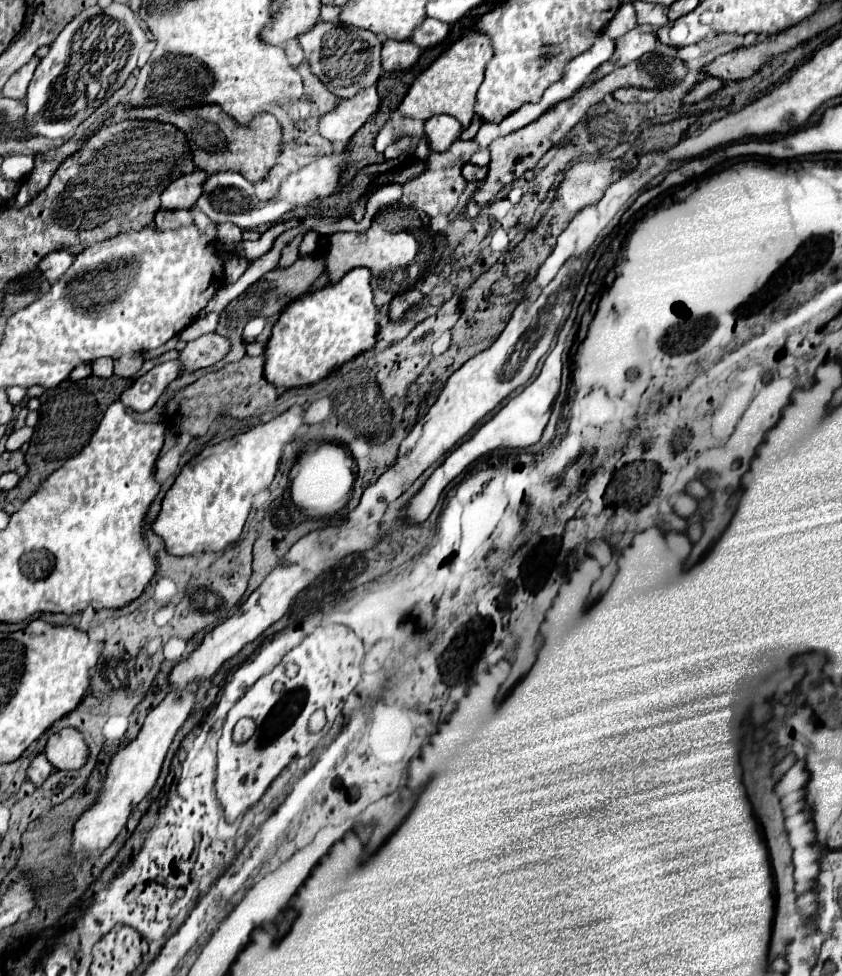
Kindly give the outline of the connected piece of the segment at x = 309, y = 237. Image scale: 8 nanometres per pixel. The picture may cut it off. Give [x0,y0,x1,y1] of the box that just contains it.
[299,232,319,256]

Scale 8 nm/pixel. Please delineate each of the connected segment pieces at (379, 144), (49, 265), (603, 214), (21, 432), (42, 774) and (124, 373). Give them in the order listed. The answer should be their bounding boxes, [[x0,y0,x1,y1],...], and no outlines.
[[375,124,393,152],[39,250,75,282],[521,178,647,302],[7,426,33,452],[27,754,53,786],[115,354,143,378]]

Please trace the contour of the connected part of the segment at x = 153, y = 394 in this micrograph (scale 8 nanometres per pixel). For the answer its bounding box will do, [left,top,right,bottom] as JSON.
[121,360,181,412]

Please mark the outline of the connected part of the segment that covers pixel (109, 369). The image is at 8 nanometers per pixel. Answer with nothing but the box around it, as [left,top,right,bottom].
[93,358,113,378]

